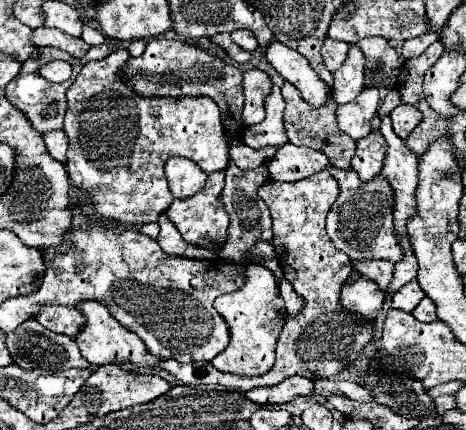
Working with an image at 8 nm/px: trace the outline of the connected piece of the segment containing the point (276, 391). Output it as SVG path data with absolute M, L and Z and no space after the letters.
M291 376L289 380L283 380L281 384L269 386L269 388L253 388L245 396L255 404L283 404L291 402L295 396L307 396L313 394L313 382L303 376Z

